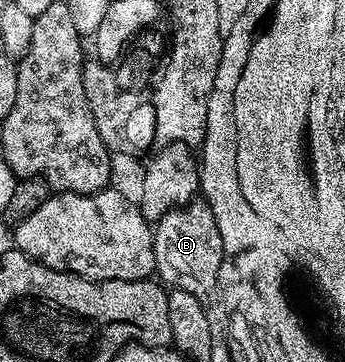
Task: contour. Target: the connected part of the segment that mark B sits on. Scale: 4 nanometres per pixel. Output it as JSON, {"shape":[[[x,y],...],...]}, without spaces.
{"shape":[[[192,200],[180,209],[170,210],[166,216],[154,223],[153,233],[155,274],[168,287],[190,292],[197,296],[197,300],[201,300],[207,311],[214,311],[214,306],[220,301],[219,269],[225,257],[225,243],[215,227],[211,207],[202,200]]]}

